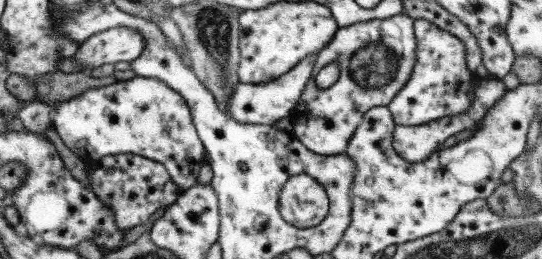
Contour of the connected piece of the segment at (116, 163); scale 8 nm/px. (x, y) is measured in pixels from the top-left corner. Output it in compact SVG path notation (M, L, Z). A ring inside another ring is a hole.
M116 155L116 157L100 157L100 161L92 163L90 189L96 193L104 205L108 205L116 217L116 227L132 229L136 225L146 223L146 219L158 209L172 205L180 197L180 189L170 179L166 167L158 161L150 161L138 155Z

